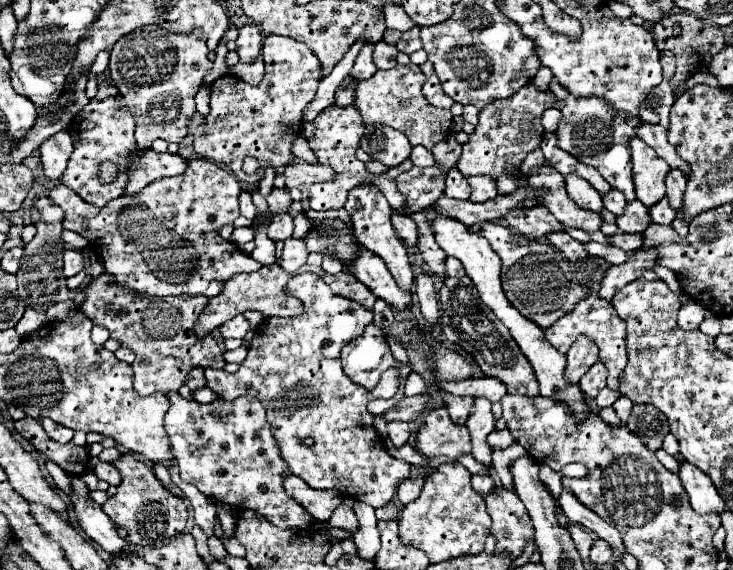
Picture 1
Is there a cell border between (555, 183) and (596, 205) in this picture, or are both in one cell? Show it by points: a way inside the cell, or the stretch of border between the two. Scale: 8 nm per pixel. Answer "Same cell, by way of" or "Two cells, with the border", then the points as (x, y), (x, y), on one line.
Two cells, with the border (565, 177), (567, 194), (571, 197), (571, 200), (574, 200), (581, 208), (584, 208), (585, 210), (599, 213)

